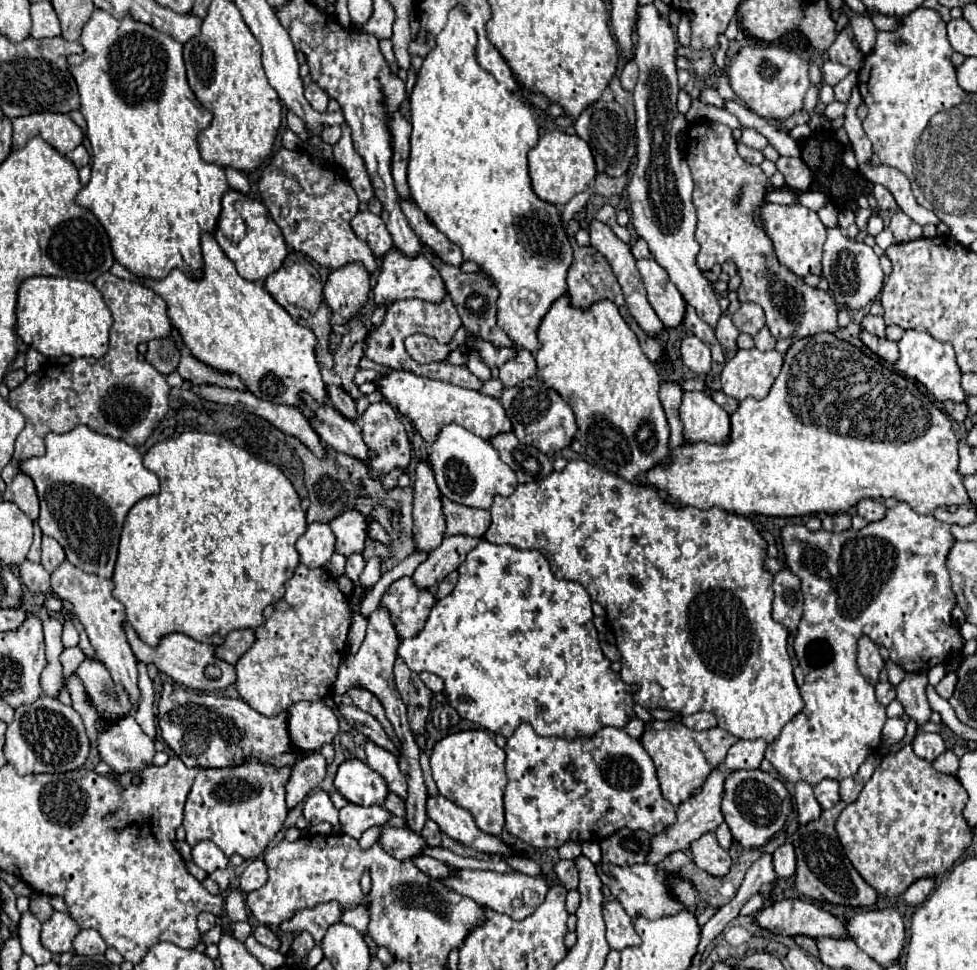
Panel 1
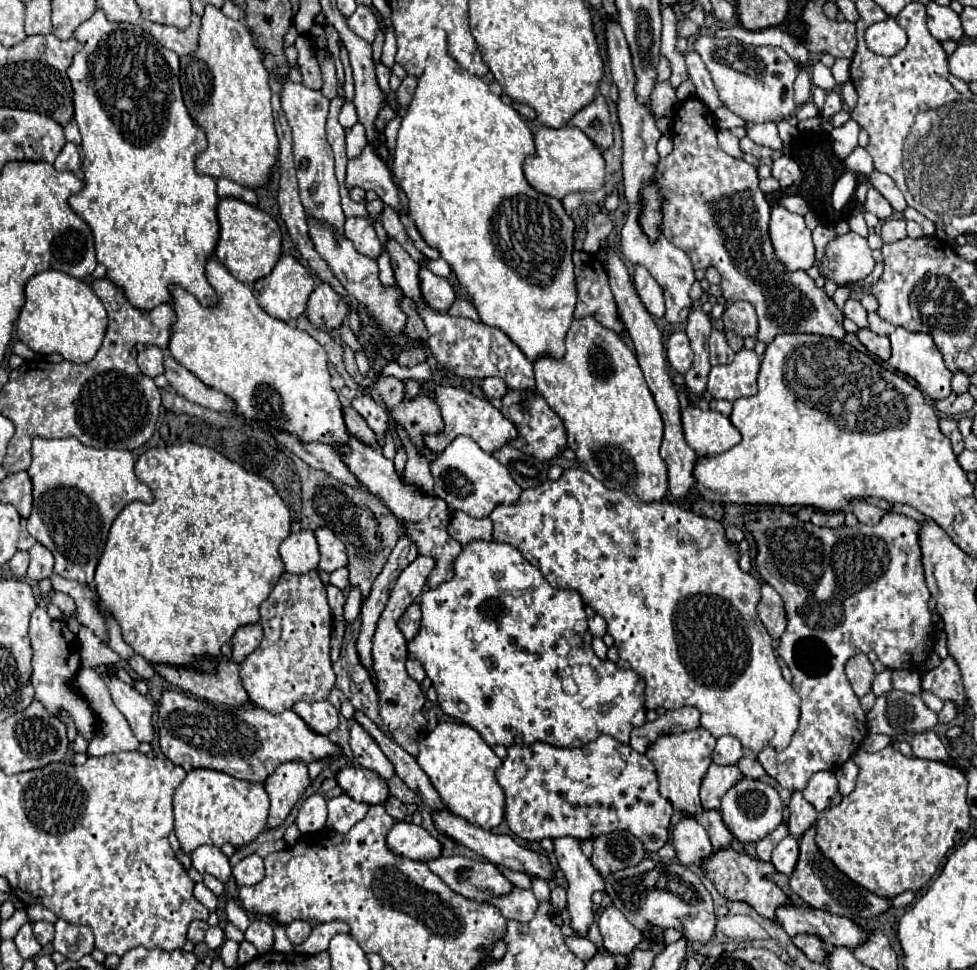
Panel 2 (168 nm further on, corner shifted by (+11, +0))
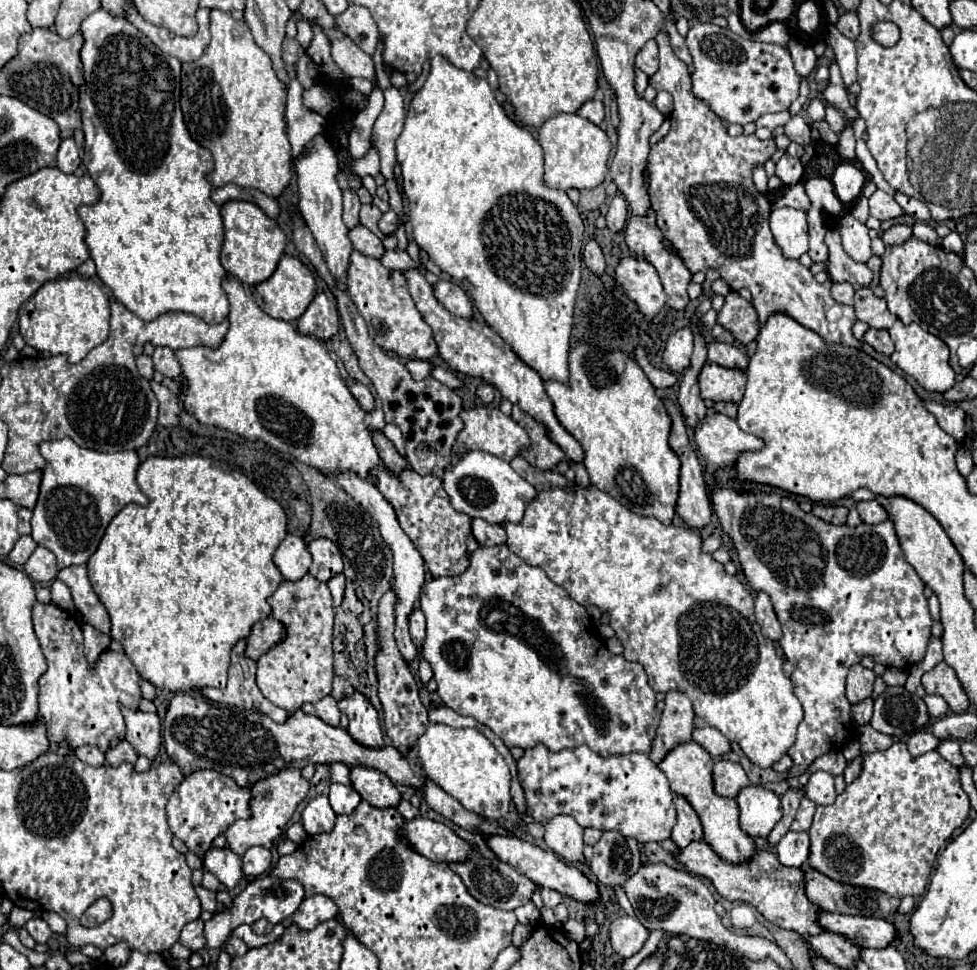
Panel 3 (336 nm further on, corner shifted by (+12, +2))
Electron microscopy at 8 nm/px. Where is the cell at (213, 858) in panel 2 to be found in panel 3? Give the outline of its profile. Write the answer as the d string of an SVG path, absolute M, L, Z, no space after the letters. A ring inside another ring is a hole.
M228 847L210 849L204 855L204 871L214 873L224 887L232 889L244 877L244 873L242 873L242 857L236 855L234 851L230 851Z

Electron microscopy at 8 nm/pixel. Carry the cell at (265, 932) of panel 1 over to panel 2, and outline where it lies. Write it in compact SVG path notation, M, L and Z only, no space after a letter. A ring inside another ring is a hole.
M253 921L245 931L245 941L253 943L259 953L269 953L273 949L273 927L267 921Z

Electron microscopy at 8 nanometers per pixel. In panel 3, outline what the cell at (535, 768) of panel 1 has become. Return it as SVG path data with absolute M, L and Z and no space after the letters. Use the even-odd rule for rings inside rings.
M538 745L526 749L524 757L518 761L518 777L526 795L528 811L540 823L546 823L550 817L558 813L564 813L564 815L572 815L582 827L594 827L600 831L608 831L608 829L618 831L626 837L636 839L638 843L668 839L676 823L676 809L672 803L672 791L668 779L658 769L658 765L652 763L650 757L644 753L628 753L628 755L604 759L594 751L590 751L586 745L576 749L562 749L558 753L552 753L544 745Z

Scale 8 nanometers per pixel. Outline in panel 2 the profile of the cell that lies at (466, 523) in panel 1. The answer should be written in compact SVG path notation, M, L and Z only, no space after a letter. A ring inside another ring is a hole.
M453 511L447 533L459 543L469 543L469 541L475 541L475 539L491 541L493 523L487 517L485 519L475 519L475 517L469 517L463 511Z

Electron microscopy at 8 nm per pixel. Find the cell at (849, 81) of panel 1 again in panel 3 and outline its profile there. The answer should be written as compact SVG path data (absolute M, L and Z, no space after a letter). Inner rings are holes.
M826 105L826 123L830 125L830 129L834 131L834 133L842 133L844 131L844 127L846 127L846 119L844 119L844 115L836 109L836 107L832 107L832 105Z

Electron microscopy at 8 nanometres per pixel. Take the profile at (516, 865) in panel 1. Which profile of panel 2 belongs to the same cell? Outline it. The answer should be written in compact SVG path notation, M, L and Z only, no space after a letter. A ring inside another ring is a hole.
M531 877L531 889L535 893L535 897L539 901L547 901L549 899L549 885L545 879L539 879L539 877Z

